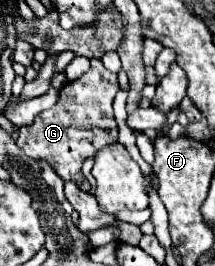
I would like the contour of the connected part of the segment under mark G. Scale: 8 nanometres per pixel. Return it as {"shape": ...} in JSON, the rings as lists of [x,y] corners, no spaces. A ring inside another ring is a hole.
{"shape":[[[101,60],[97,64],[91,64],[89,72],[85,72],[75,82],[67,82],[61,88],[59,100],[53,108],[43,110],[35,116],[35,122],[31,126],[23,126],[19,130],[17,146],[27,156],[49,162],[63,180],[81,184],[85,180],[81,174],[83,160],[95,156],[103,146],[117,142],[117,122],[111,108],[117,90],[117,74],[109,72]]]}

